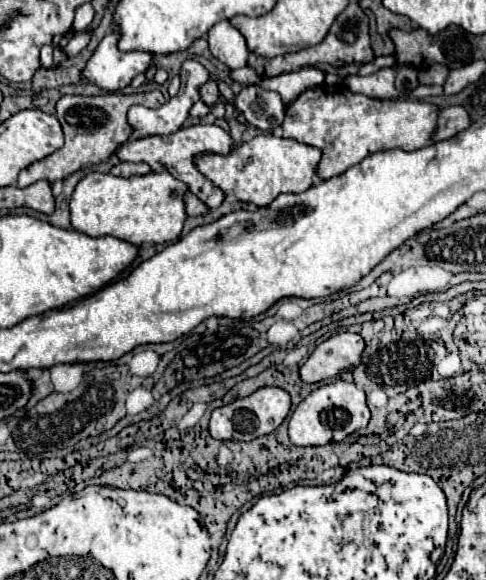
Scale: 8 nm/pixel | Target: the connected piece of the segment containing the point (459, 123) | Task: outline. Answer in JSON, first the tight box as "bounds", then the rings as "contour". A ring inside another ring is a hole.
{"bounds":[432,106,470,142],"contour":[[[460,106],[444,108],[438,114],[438,124],[434,128],[432,142],[448,140],[448,138],[456,136],[458,132],[462,132],[464,128],[468,128],[468,126],[470,126],[470,120],[468,120],[468,112],[464,112],[464,108],[460,108]]]}

